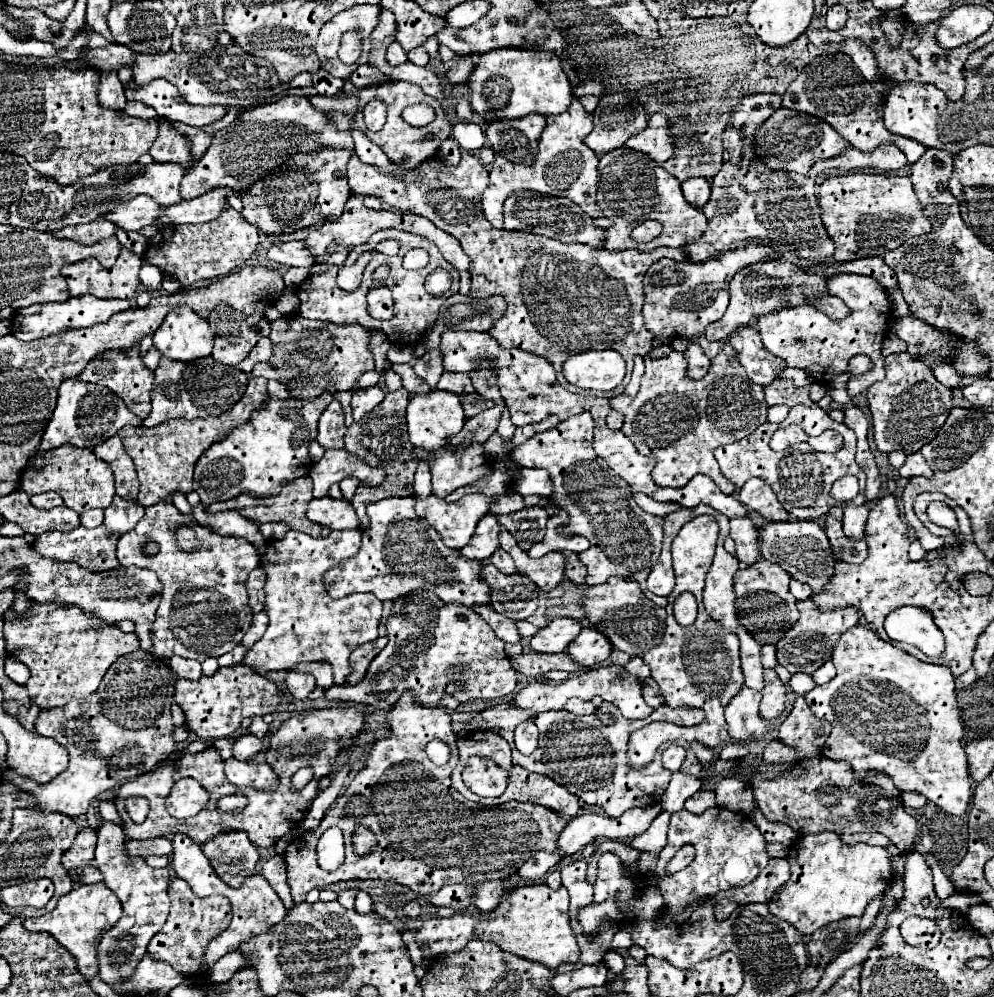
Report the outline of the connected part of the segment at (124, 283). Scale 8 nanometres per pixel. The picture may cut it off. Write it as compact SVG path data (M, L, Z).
M122 248L120 254L118 254L116 264L112 268L102 268L96 260L82 260L78 264L62 268L62 276L66 278L72 296L92 294L96 298L124 298L124 300L132 300L138 294L138 288L140 288L140 280L138 280L140 266L142 266L142 258L136 256L134 252L130 252L128 248Z

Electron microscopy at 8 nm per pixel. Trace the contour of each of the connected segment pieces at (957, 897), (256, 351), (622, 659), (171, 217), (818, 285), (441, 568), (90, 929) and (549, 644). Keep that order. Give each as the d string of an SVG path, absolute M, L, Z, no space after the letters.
M956 892L956 894L948 896L946 900L942 900L940 904L942 904L944 908L954 908L954 910L968 912L968 908L970 908L972 904L976 904L976 902L978 902L978 900L976 900L976 896L972 896L972 894L962 894L962 892Z
M262 338L262 340L258 340L258 344L252 348L252 352L238 364L238 368L242 368L242 372L250 374L250 370L252 370L252 366L254 366L256 362L268 362L270 356L272 356L272 342L270 342L270 338Z
M614 649L614 652L611 653L610 657L607 660L587 669L591 670L594 668L599 668L600 666L609 666L612 664L624 666L624 664L626 664L628 660L630 660L630 656L628 656L626 652L623 652L622 650Z
M214 188L194 200L184 200L166 206L158 214L160 224L202 224L220 216L222 204L226 204L226 190Z
M772 260L768 264L752 264L750 268L742 268L742 272L738 272L738 276L734 276L734 282L730 282L732 300L728 304L726 314L722 316L722 320L710 324L710 328L706 330L704 336L708 340L726 340L734 330L750 324L754 318L758 318L762 314L770 314L776 308L806 304L806 302L812 302L830 320L844 320L850 314L850 308L836 296L826 296L824 282L826 282L826 278L822 278L822 276L802 276L802 272L798 272L798 266L794 266L792 262L786 262L786 260Z
M413 496L386 498L380 502L368 504L366 514L370 518L370 526L368 526L368 530L362 532L362 546L360 546L358 554L332 566L324 576L324 582L326 582L324 588L332 598L344 598L354 592L372 592L382 602L386 602L386 600L396 600L398 596L404 596L406 592L424 588L424 590L432 590L444 602L456 602L456 604L464 604L468 608L472 608L474 604L490 602L486 584L482 584L482 580L478 580L478 568L482 568L482 564L478 560L466 560L460 552L446 548L442 544L438 532L434 532L434 528L430 528L430 524L426 524L426 520L416 516L415 502L416 497Z
M86 884L78 886L72 892L64 894L56 908L40 918L26 918L24 928L30 932L48 932L52 934L72 956L78 960L78 970L86 980L98 974L98 958L96 958L96 944L102 932L110 930L114 922L122 916L122 905L118 896L106 884Z
M556 618L536 632L536 636L530 640L530 646L534 652L542 652L542 654L564 652L566 646L580 634L580 630L582 626L576 620Z

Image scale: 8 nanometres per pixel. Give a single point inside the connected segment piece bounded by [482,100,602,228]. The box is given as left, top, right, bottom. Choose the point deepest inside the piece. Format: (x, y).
(565, 167)

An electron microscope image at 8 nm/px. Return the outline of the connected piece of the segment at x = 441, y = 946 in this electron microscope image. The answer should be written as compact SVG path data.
M544 882L514 886L506 896L502 896L502 902L492 912L484 912L480 918L474 918L472 914L432 918L426 920L424 926L416 932L418 944L422 946L422 942L426 942L432 950L432 956L460 952L474 938L494 942L504 952L512 952L520 958L542 962L550 970L558 968L562 962L578 960L578 944L568 918L568 892L566 888L552 890Z

